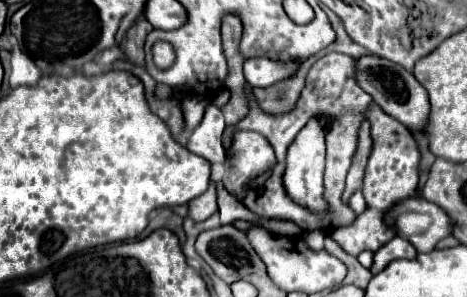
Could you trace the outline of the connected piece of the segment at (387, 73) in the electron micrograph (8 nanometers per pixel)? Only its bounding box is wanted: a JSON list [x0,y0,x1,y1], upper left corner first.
[355,55,429,129]

